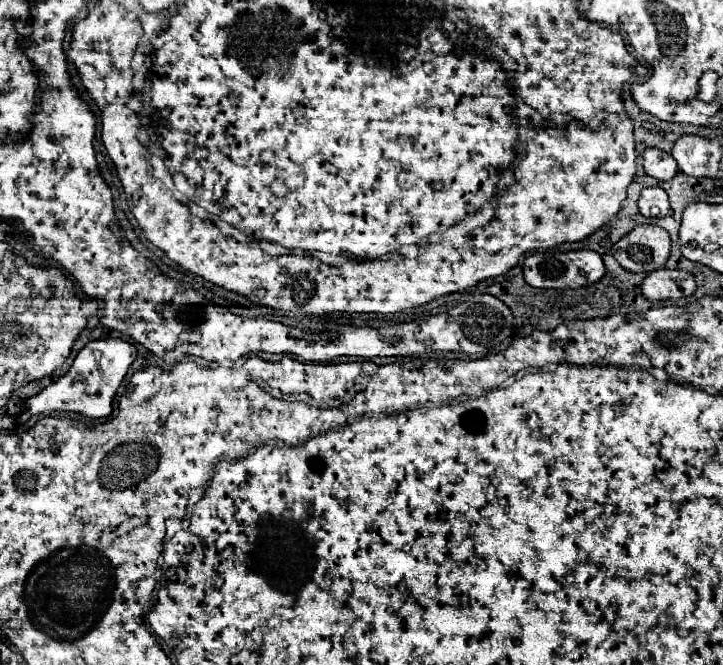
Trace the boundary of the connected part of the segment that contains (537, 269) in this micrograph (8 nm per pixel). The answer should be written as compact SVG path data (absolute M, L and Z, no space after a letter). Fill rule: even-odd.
M545 250L529 256L523 262L523 274L525 282L533 288L581 288L599 282L605 274L605 266L601 256L593 250Z

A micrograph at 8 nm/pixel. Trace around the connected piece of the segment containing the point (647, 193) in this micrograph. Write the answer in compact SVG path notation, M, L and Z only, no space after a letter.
M653 186L653 188L643 188L641 198L639 198L639 212L643 216L651 216L651 208L657 206L659 214L657 216L665 216L669 212L669 198L665 194L665 190L661 186Z

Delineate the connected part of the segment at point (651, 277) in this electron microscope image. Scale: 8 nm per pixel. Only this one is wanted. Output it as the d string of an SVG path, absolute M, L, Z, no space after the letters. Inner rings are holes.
M655 270L649 272L647 278L641 284L641 294L651 300L651 302L659 302L659 300L679 300L685 296L691 296L695 292L695 280L689 272L683 270Z

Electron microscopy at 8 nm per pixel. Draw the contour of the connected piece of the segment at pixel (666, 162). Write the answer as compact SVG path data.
M647 148L645 154L643 154L643 168L649 176L665 182L665 180L671 180L679 168L673 160L673 156L669 152L663 152L663 150L657 150L657 148Z

